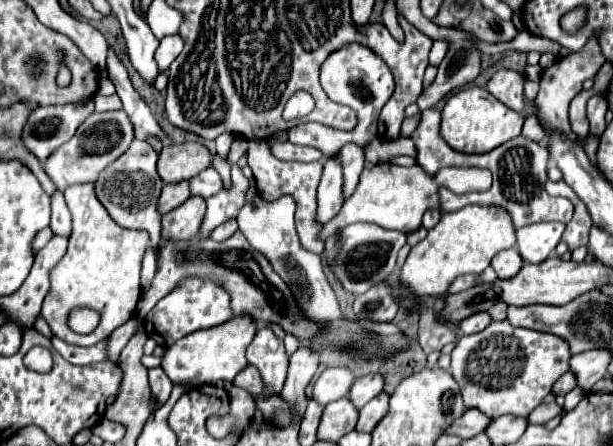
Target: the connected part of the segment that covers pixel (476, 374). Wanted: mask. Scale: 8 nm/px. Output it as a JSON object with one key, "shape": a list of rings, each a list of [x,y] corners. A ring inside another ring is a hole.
{"shape":[[[502,320],[490,322],[484,332],[460,338],[452,352],[450,374],[460,384],[466,408],[484,410],[484,414],[488,414],[490,418],[498,418],[502,414],[526,418],[548,394],[552,394],[554,382],[564,372],[568,372],[570,358],[570,344],[564,338],[528,328],[514,328],[508,320]],[[512,346],[516,346],[516,356],[524,358],[524,366],[508,384],[496,384],[496,372],[500,378],[502,370],[506,370],[506,366],[496,366],[496,360],[502,356],[510,356],[508,348]]]}

